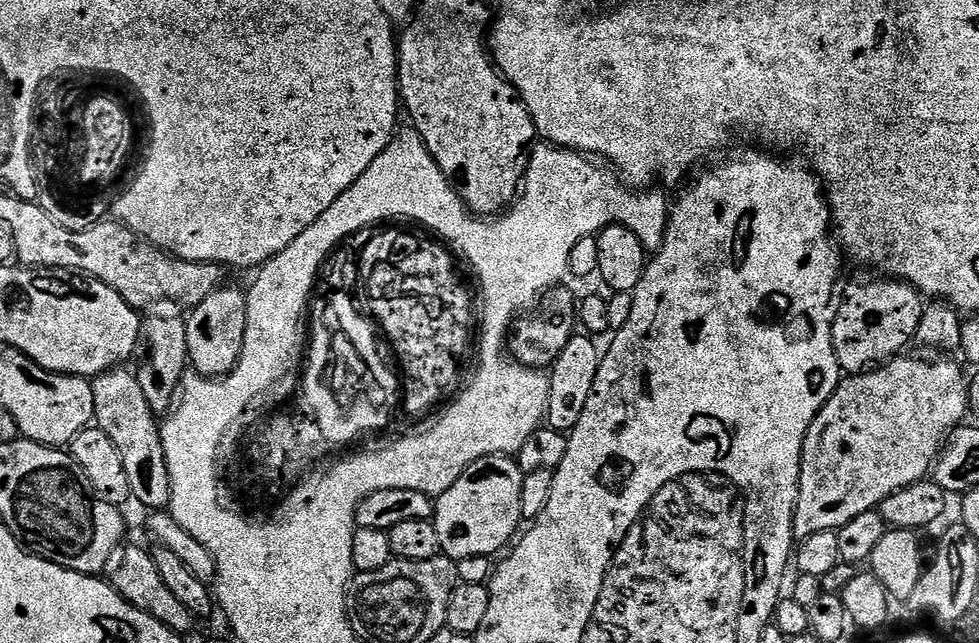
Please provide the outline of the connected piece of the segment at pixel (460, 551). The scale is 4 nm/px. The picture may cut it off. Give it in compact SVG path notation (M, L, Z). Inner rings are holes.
M511 456L478 458L468 467L434 504L441 553L457 562L471 556L495 557L496 551L517 535L516 527L522 524L520 503L525 475Z

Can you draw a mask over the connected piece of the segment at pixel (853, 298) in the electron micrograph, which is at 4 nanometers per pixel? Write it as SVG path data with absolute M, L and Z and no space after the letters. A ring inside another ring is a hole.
M876 278L880 280L860 280L844 292L844 301L835 305L836 317L832 323L832 345L838 358L841 373L859 374L869 371L903 353L908 343L916 340L918 322L926 307L925 297L913 284L895 278Z

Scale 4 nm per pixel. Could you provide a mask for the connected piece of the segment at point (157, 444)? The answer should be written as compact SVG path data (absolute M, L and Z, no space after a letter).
M117 366L111 368L109 372L102 373L101 376L95 377L92 380L92 389L94 390L94 406L96 407L96 419L94 421L95 427L101 428L106 434L110 434L110 442L114 442L114 446L118 446L118 452L122 454L122 460L124 465L126 466L126 474L128 481L130 482L130 486L132 487L135 499L140 499L142 503L149 504L152 510L164 510L169 507L170 504L170 493L172 491L172 479L170 478L170 474L168 473L168 463L166 462L166 454L164 453L164 443L162 442L162 438L160 437L161 425L156 424L156 416L154 413L153 404L146 398L146 394L142 394L142 386L138 382L138 378L136 377L135 371L129 370L127 372L127 367Z

